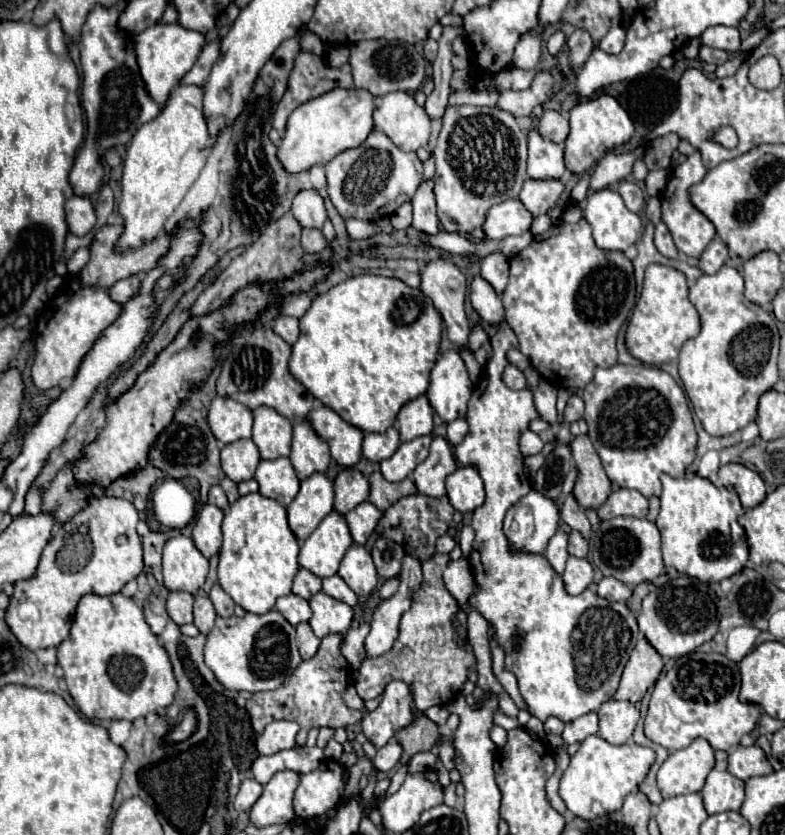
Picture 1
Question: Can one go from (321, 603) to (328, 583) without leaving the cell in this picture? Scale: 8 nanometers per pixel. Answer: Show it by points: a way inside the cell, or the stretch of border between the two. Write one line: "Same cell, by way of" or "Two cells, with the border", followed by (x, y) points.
Two cells, with the border (322, 591), (328, 594), (328, 596), (336, 598), (336, 600), (341, 600), (342, 602), (346, 602), (347, 605), (356, 607)

